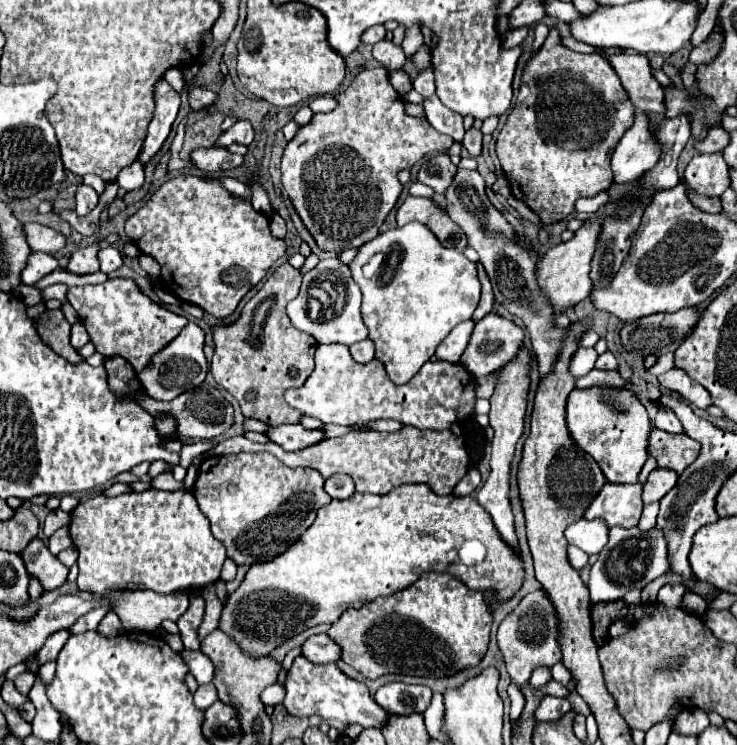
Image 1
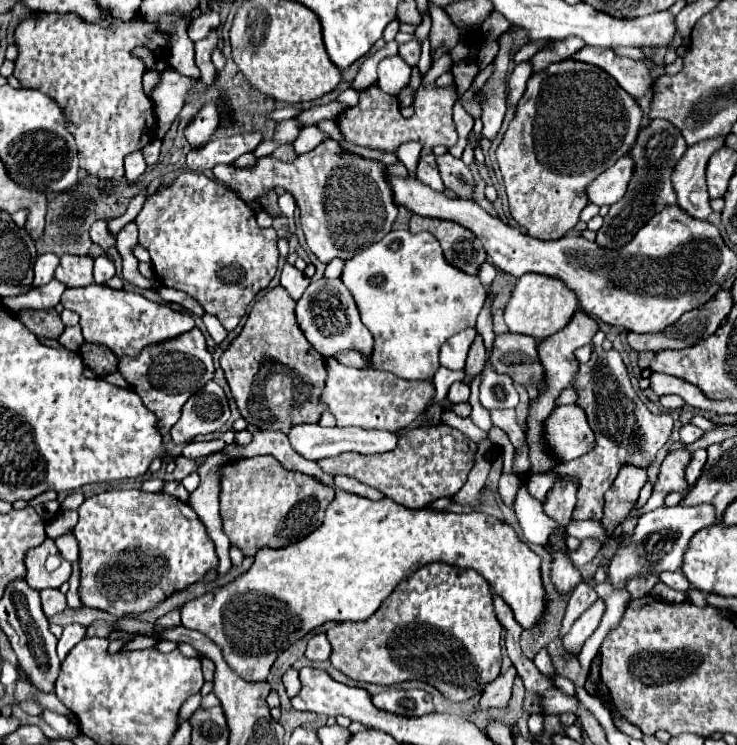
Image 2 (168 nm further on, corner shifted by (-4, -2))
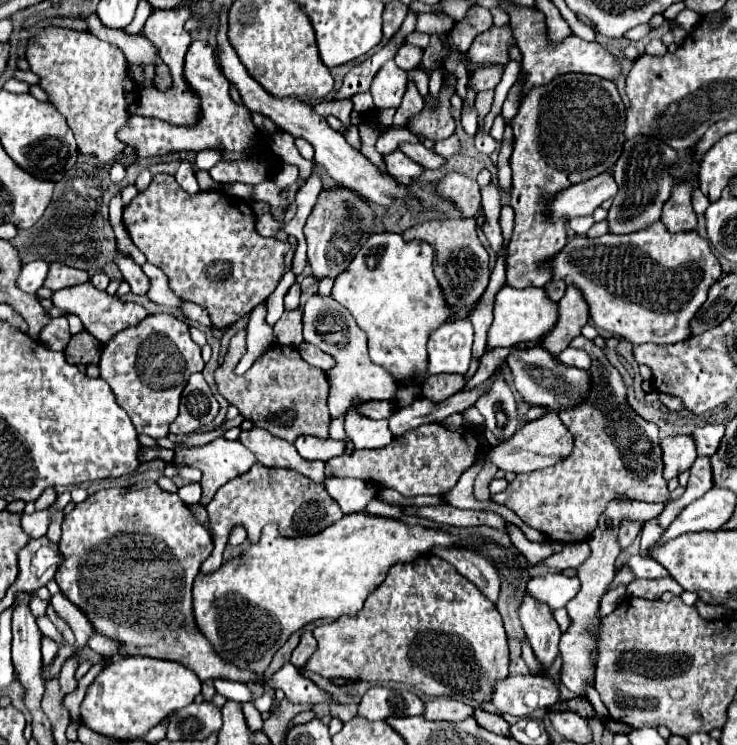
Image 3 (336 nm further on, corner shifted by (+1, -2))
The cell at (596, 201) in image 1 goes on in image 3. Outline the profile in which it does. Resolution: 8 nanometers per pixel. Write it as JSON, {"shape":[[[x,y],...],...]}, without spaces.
{"shape":[[[575,217],[569,221],[569,227],[573,229],[575,235],[585,235],[593,223],[595,223],[593,217]]]}

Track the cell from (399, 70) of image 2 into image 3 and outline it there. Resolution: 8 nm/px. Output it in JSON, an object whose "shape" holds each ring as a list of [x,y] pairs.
{"shape":[[[393,57],[383,63],[383,67],[377,71],[373,85],[371,85],[371,95],[375,101],[375,107],[393,107],[397,109],[401,105],[401,99],[407,91],[407,73],[395,65]]]}

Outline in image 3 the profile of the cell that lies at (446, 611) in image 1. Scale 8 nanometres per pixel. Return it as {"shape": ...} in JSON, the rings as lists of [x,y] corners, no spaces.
{"shape":[[[423,553],[421,557],[417,557],[411,563],[393,565],[393,569],[389,569],[385,581],[379,585],[379,589],[375,589],[367,597],[363,609],[355,617],[339,617],[333,623],[319,625],[319,627],[313,629],[313,637],[317,639],[317,649],[309,657],[309,661],[305,663],[305,667],[303,667],[305,671],[317,673],[321,677],[341,677],[341,679],[347,679],[347,681],[399,681],[399,683],[421,689],[421,693],[425,693],[427,697],[455,697],[455,699],[461,699],[461,701],[465,701],[473,707],[479,707],[479,705],[487,703],[489,697],[491,697],[495,679],[501,679],[509,673],[507,633],[503,629],[503,621],[501,621],[501,615],[499,615],[495,603],[491,603],[471,581],[467,581],[463,575],[459,575],[451,563],[443,561],[441,557],[437,557],[433,553]]]}

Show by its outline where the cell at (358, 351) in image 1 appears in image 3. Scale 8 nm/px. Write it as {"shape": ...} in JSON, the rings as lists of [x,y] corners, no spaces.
{"shape":[[[303,341],[297,349],[299,349],[301,357],[303,357],[307,363],[311,363],[311,365],[315,365],[315,367],[319,367],[319,369],[323,369],[323,371],[327,371],[329,367],[333,367],[333,359],[327,357],[327,353],[323,353],[321,349],[317,349],[315,345],[309,345],[309,343]]]}

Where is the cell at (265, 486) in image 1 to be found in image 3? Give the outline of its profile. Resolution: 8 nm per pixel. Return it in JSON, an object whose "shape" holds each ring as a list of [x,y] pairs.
{"shape":[[[257,463],[249,473],[225,483],[205,509],[215,541],[211,557],[201,567],[201,571],[205,573],[215,571],[223,563],[223,549],[235,525],[243,525],[249,533],[249,541],[257,543],[261,537],[261,529],[267,523],[277,523],[279,533],[285,537],[303,537],[321,533],[323,529],[327,529],[329,525],[333,525],[343,517],[337,501],[323,489],[323,485],[313,483],[311,479],[303,477],[293,469],[265,467],[261,463]]]}

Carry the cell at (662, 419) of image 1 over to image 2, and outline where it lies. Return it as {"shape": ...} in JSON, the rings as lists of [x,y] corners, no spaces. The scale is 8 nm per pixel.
{"shape":[[[684,425],[682,429],[680,429],[680,441],[682,443],[692,443],[692,441],[696,441],[698,437],[702,437],[702,429],[698,429],[698,427],[694,427],[694,425]]]}

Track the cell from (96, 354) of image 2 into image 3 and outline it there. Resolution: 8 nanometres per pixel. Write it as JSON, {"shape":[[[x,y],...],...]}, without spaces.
{"shape":[[[77,333],[71,337],[71,341],[65,347],[65,359],[71,365],[91,365],[99,363],[101,357],[101,343],[91,333]]]}

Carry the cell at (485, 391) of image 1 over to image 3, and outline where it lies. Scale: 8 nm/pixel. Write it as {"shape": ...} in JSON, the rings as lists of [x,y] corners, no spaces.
{"shape":[[[499,379],[491,393],[481,397],[481,401],[475,403],[479,413],[485,417],[485,427],[499,439],[507,439],[517,429],[517,403],[513,397],[513,391],[509,385]]]}

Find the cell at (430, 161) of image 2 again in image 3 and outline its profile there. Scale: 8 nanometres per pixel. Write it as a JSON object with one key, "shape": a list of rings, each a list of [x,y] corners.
{"shape":[[[401,151],[383,155],[383,159],[385,159],[389,173],[393,173],[397,185],[409,185],[423,173],[423,167],[417,165],[415,161],[411,161],[409,157],[405,157],[405,153],[401,153]]]}

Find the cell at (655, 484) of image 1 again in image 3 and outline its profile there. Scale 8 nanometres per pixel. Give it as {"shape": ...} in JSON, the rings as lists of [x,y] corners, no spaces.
{"shape":[[[693,435],[667,437],[661,441],[661,449],[663,449],[663,463],[665,463],[663,477],[667,481],[687,471],[697,459],[697,445],[693,441]]]}

